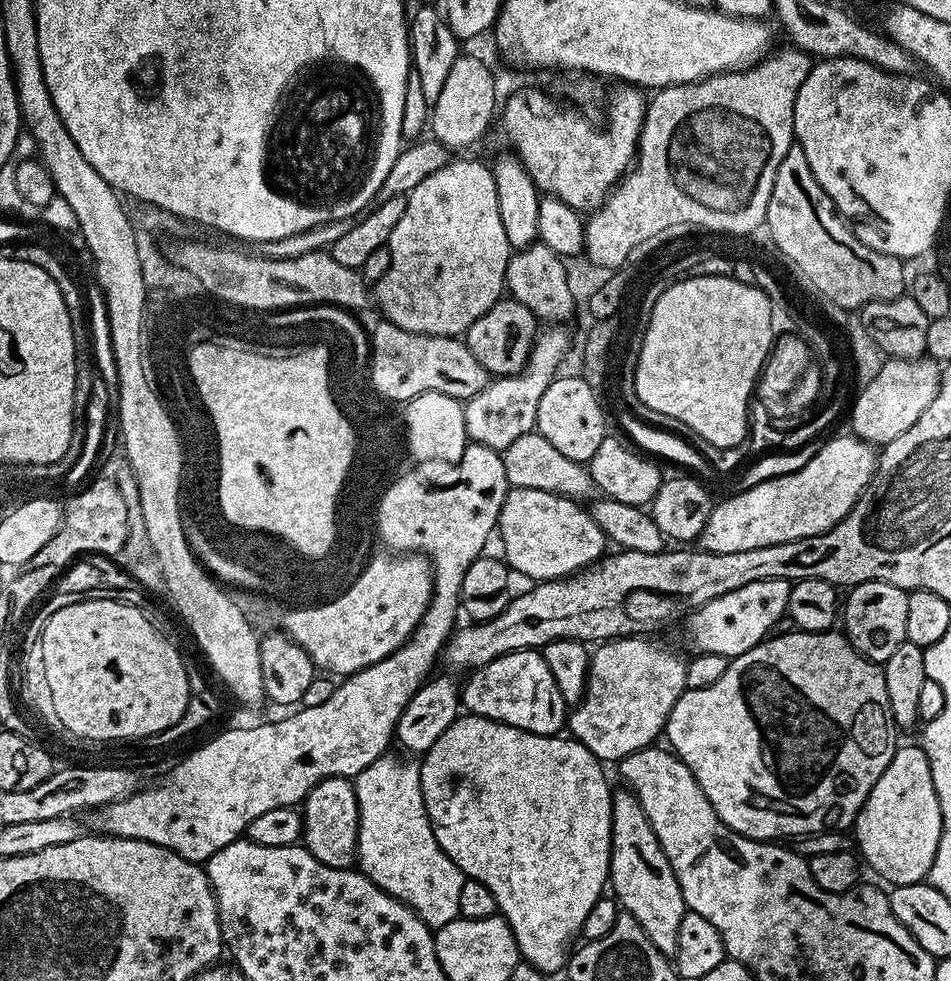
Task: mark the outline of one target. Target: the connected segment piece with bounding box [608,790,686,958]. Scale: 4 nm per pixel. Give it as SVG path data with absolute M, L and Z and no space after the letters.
M623 791L612 793L612 853L608 867L610 888L619 907L634 917L642 930L646 930L646 938L654 942L663 956L672 958L678 946L678 926L682 926L686 911L682 890L658 842L658 834L654 834L654 826L650 826L650 818L646 818L646 810L642 810L633 792Z

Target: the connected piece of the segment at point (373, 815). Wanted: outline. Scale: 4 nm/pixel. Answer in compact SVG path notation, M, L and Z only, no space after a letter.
M392 755L379 756L370 766L366 766L366 770L354 777L358 798L358 868L366 878L370 878L370 882L374 882L374 886L378 886L395 900L402 901L420 915L424 924L438 930L460 916L458 892L460 882L466 877L464 871L444 853L442 846L438 846L438 838L434 838L434 830L426 814L426 802L422 798L419 763L403 755Z

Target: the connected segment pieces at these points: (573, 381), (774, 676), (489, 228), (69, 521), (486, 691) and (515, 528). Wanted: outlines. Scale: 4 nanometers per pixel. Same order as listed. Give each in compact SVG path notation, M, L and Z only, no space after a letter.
M557 375L555 380L543 385L535 431L539 432L542 438L546 438L546 442L550 442L550 446L554 446L554 450L561 452L565 458L587 465L588 461L594 458L594 450L598 450L598 446L602 446L604 441L606 409L594 394L594 390L590 390L583 375L564 375Z
M791 631L784 632L781 636L769 635L758 646L746 650L746 654L731 657L727 661L728 669L713 684L708 684L705 688L689 687L680 695L678 702L674 702L674 710L670 710L668 715L666 740L668 736L669 742L667 743L671 751L675 752L680 761L694 774L698 786L702 786L710 806L714 806L723 824L751 840L780 842L785 839L783 836L799 838L808 836L812 832L851 829L856 823L856 815L860 813L860 808L866 802L874 782L882 778L882 770L890 766L890 758L896 753L898 747L897 729L894 727L892 711L888 708L883 667L873 660L867 660L862 654L858 654L858 650L854 650L854 646L843 631Z
M453 159L442 170L430 174L423 182L418 182L414 190L409 192L406 214L394 226L394 234L390 234L386 247L390 250L390 270L382 274L380 280L374 284L374 304L384 311L383 319L389 324L398 326L407 332L417 332L423 336L455 336L467 333L469 326L477 320L490 306L494 306L505 295L506 292L506 270L508 259L512 257L513 248L510 242L506 242L506 229L502 227L502 217L498 214L498 189L494 186L494 174L487 163L479 164L476 160Z
M96 478L96 481L85 492L78 493L69 504L65 503L63 505L63 525L50 538L50 542L47 542L46 546L42 546L34 560L37 565L49 564L50 566L63 569L65 566L73 563L77 558L83 558L89 554L116 558L125 551L127 534L126 505L124 499L122 499L122 493L116 488L115 480Z
M527 648L499 656L494 658L494 662L475 669L469 676L472 677L462 684L462 708L465 713L497 720L539 736L555 736L565 731L566 705L562 694L558 694L558 682L554 682L554 674L550 674L550 666L546 666L539 651Z
M509 487L502 502L498 540L504 543L503 559L513 573L529 576L529 581L562 580L599 561L605 555L606 541L598 522L594 522L591 511L583 503L559 496L546 490Z

